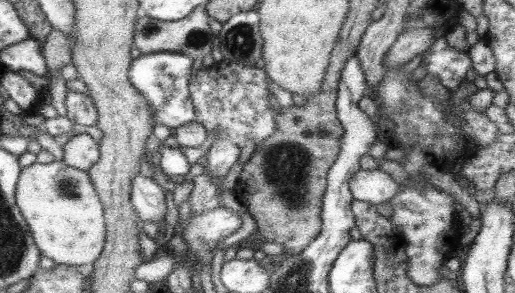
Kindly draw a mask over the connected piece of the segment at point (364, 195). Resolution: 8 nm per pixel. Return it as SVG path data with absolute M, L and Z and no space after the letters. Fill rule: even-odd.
M359 169L348 180L348 187L354 200L370 202L372 205L390 198L398 192L399 185L390 175L380 170Z

